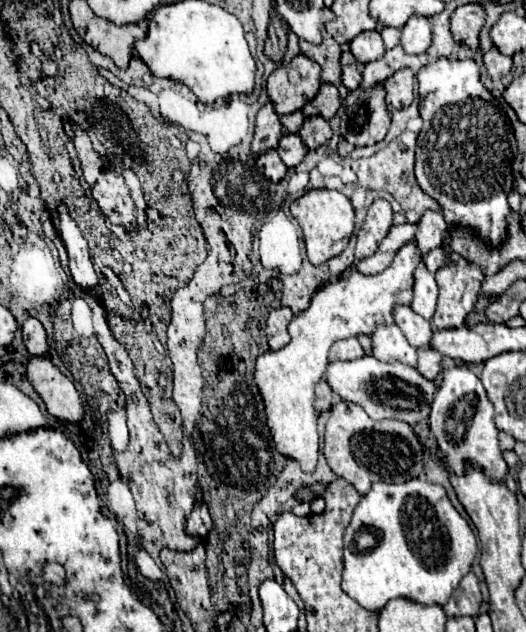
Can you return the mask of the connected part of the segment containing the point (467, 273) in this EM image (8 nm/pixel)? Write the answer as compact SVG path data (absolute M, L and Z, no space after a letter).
M450 254L446 266L442 266L436 272L436 282L440 288L438 294L438 306L432 318L432 330L442 330L442 328L460 328L466 322L466 316L472 312L472 306L476 302L476 296L480 292L480 286L484 282L484 272L480 266L472 264L470 260Z

